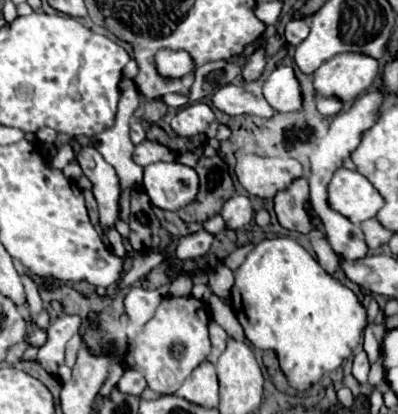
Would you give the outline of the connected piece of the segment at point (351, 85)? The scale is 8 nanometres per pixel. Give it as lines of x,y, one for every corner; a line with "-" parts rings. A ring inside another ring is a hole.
336,54
314,74
314,88
320,96
336,96
354,102
366,92
378,74
378,60
368,54

